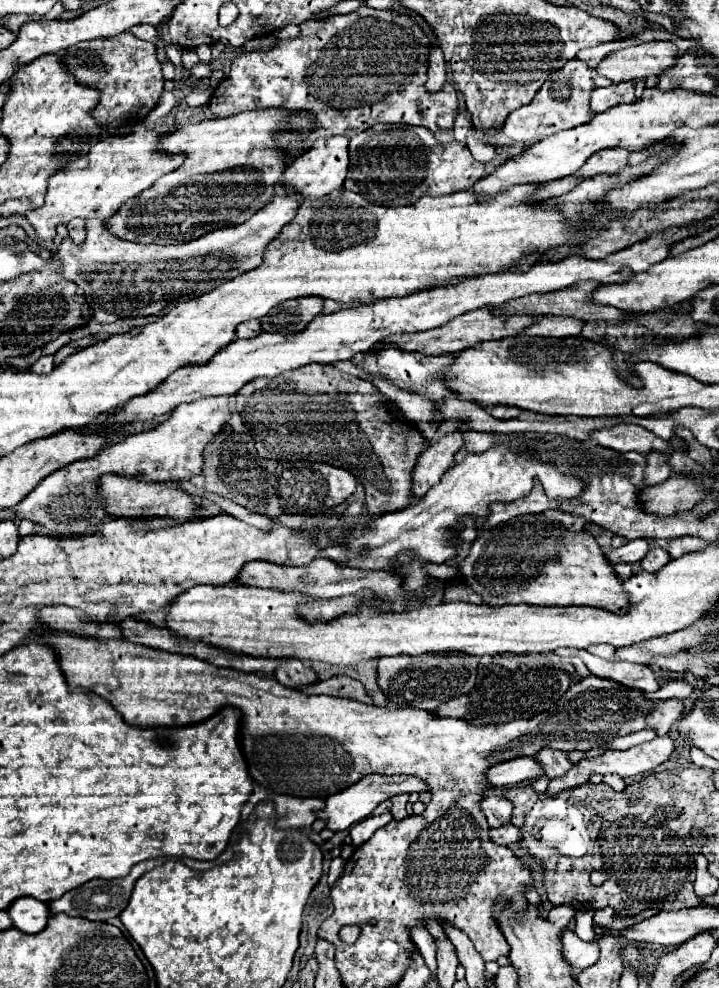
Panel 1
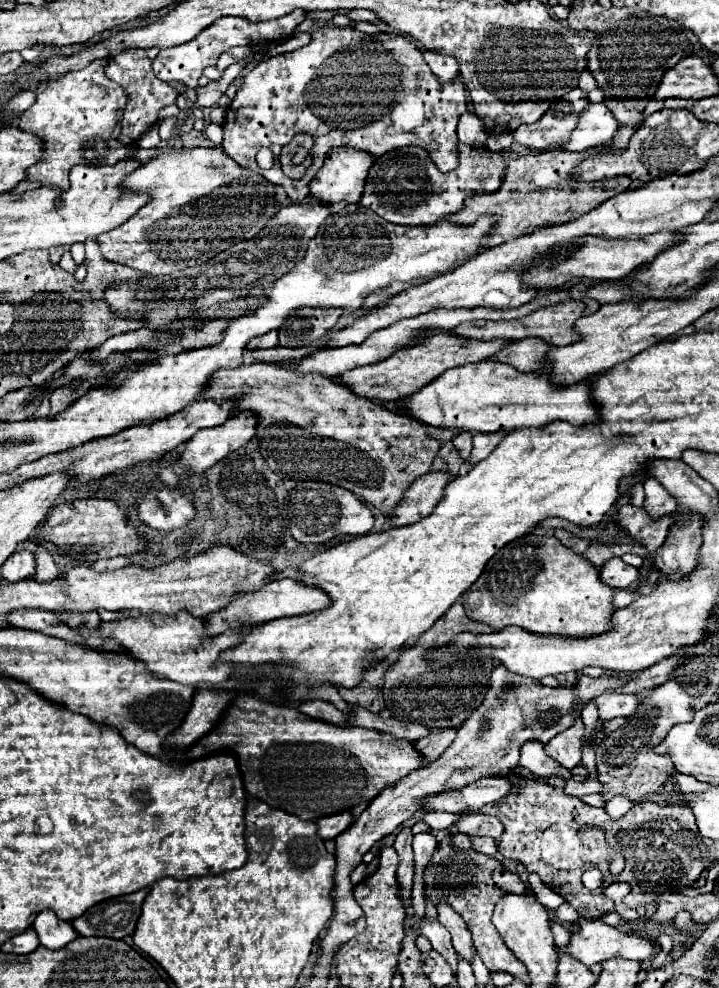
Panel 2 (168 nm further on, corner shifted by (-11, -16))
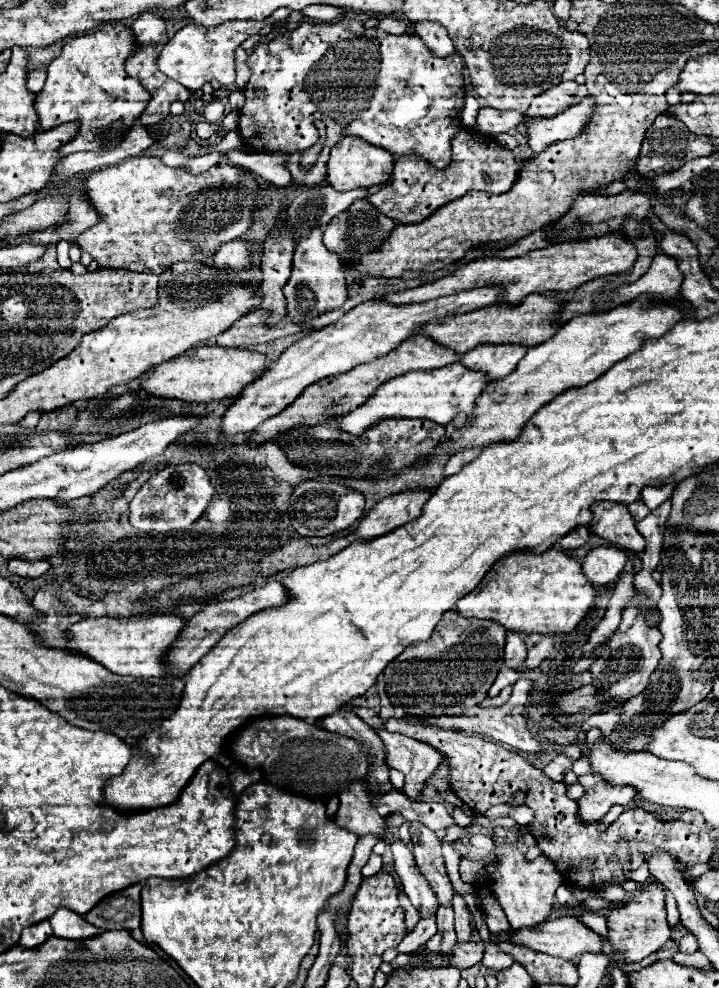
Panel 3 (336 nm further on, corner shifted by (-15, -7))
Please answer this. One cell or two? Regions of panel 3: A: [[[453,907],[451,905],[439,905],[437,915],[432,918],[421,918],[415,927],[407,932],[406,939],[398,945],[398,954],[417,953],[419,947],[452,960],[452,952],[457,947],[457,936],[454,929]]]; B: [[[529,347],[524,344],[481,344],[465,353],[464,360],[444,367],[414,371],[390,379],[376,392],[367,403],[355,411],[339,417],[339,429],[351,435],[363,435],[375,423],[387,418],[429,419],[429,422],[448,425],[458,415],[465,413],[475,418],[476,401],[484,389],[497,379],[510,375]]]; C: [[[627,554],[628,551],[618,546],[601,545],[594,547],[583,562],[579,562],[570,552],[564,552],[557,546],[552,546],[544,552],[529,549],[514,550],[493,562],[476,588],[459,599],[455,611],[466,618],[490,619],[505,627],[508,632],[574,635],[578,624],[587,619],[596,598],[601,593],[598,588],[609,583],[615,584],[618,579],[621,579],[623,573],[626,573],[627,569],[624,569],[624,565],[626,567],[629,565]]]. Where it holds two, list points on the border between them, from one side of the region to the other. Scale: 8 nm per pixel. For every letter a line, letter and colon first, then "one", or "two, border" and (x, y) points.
A: two, border (435, 916), (436, 932), (424, 946)
B: two, border (461, 363), (465, 366), (474, 367), (477, 370), (483, 370), (491, 380)
C: two, border (581, 562), (585, 576), (598, 587)

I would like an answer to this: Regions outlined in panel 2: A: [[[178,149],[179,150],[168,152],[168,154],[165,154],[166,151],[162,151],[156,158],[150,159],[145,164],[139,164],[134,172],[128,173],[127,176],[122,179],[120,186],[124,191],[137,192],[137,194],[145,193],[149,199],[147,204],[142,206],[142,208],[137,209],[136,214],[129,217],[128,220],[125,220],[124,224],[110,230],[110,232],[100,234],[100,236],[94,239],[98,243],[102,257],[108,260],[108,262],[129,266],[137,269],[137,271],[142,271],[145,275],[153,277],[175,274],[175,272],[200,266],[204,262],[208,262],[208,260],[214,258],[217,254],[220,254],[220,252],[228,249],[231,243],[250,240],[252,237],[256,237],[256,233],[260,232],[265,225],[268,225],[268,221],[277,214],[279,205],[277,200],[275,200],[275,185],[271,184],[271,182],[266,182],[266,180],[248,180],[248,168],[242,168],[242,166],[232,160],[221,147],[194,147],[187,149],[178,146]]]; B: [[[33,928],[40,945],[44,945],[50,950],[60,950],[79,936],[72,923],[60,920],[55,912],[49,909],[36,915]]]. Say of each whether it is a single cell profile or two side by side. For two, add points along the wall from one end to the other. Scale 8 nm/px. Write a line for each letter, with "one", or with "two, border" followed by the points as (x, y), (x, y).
A: one
B: one

